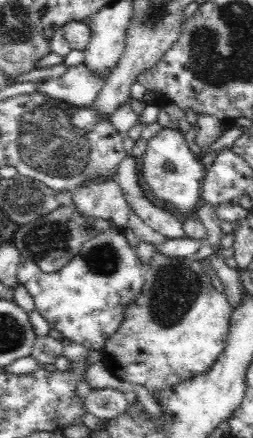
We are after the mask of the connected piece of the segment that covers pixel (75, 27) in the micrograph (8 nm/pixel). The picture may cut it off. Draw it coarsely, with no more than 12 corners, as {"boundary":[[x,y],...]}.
{"boundary":[[64,23],[50,39],[50,51],[65,58],[86,49],[88,24]]}

